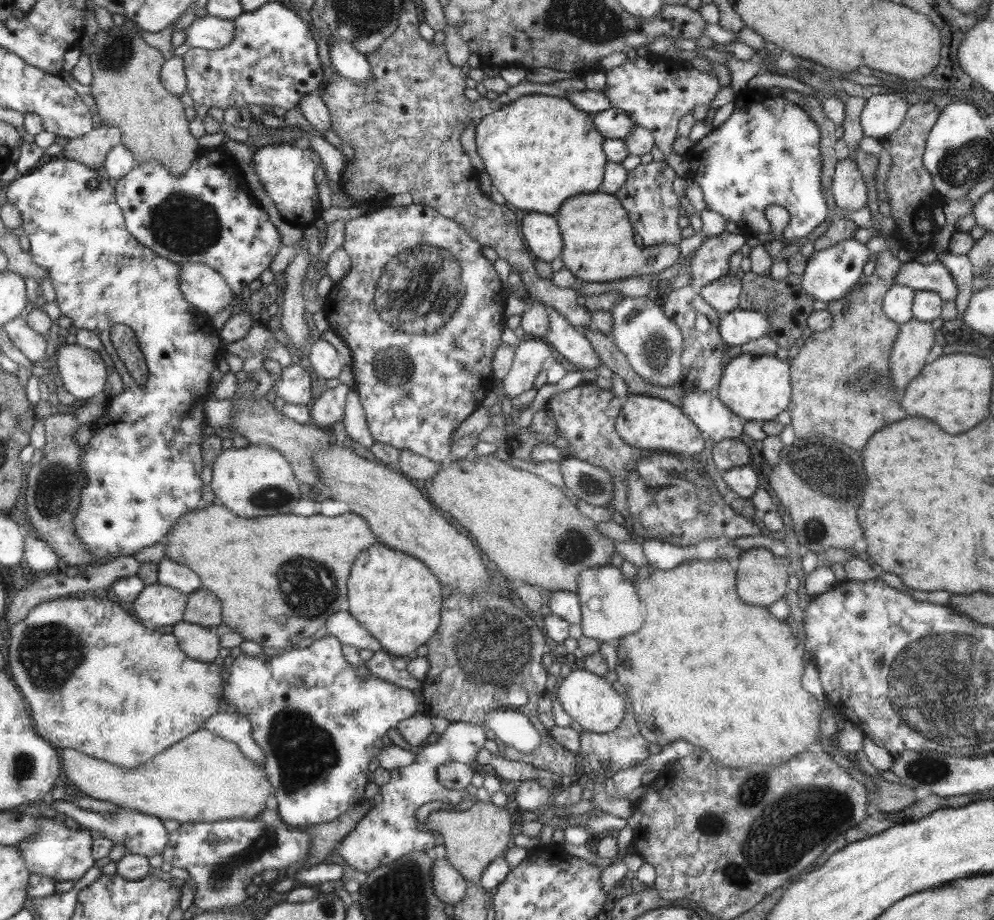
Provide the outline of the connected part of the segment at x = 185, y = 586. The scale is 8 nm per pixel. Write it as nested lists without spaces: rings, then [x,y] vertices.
[[[164,557],[158,562],[157,583],[173,587],[181,594],[191,594],[200,587],[200,580],[192,570]]]

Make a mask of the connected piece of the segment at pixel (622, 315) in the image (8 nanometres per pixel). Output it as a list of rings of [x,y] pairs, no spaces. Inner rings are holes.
[[[653,295],[640,298],[623,297],[610,312],[613,319],[611,340],[635,375],[645,383],[657,387],[675,384],[681,376],[681,332],[663,314],[659,299]]]

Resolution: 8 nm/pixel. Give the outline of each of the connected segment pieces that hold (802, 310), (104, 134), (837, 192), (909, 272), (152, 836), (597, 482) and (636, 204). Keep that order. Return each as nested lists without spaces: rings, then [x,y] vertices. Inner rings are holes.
[[[748,271],[740,282],[743,288],[740,290],[738,309],[761,312],[769,319],[769,330],[766,335],[786,350],[794,346],[795,340],[807,328],[806,318],[814,312],[812,308],[814,299],[803,293],[800,277],[789,273],[784,279],[773,280],[769,276],[759,276]]]
[[[101,120],[101,126],[93,129],[89,134],[86,134],[84,137],[70,139],[70,143],[63,148],[64,156],[67,159],[85,163],[97,171],[97,168],[104,166],[108,154],[111,153],[117,145],[123,143],[123,135],[123,131],[118,126],[108,125]]]
[[[850,155],[835,163],[829,195],[832,206],[837,206],[843,212],[855,212],[865,208],[867,186]]]
[[[919,259],[900,264],[894,284],[907,286],[913,291],[927,290],[936,293],[942,301],[955,300],[957,289],[945,267],[935,262],[922,263]]]
[[[50,801],[47,805],[50,805],[51,809],[55,809],[57,813],[70,816],[79,823],[81,827],[89,830],[97,830],[99,836],[107,838],[114,843],[121,842],[127,855],[137,854],[145,858],[157,855],[161,856],[163,851],[167,848],[167,832],[165,832],[165,828],[161,826],[161,822],[157,820],[157,817],[153,817],[152,815],[119,807],[113,816],[107,816],[105,814],[103,816],[97,812],[83,810],[81,806],[67,801]]]
[[[568,456],[559,459],[558,465],[563,484],[572,496],[593,506],[607,506],[612,499],[612,484],[604,468]]]
[[[664,160],[651,161],[647,164],[639,163],[626,172],[625,182],[612,194],[623,204],[631,219],[633,230],[637,231],[637,236],[646,247],[661,243],[677,245],[682,238],[677,226],[679,202],[677,196],[671,192],[673,171]]]

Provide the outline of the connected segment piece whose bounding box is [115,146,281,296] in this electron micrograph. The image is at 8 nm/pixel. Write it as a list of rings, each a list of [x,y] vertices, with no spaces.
[[[221,146],[214,149],[215,162],[209,160],[209,152],[202,150],[180,175],[172,175],[155,159],[138,163],[127,176],[117,180],[117,202],[124,210],[129,234],[137,242],[178,265],[197,262],[212,267],[224,277],[233,294],[240,296],[249,282],[257,280],[259,274],[269,268],[273,256],[281,248],[281,240],[267,213],[249,198],[247,183],[233,164],[233,158],[227,156],[227,152],[223,154]]]

